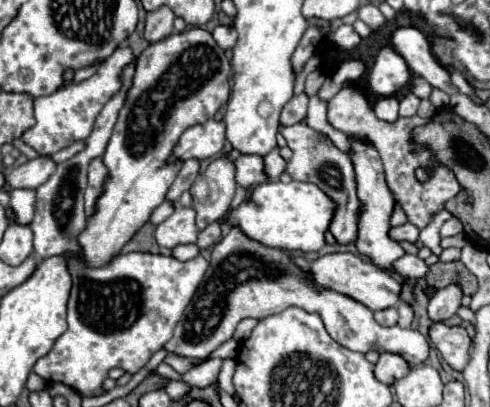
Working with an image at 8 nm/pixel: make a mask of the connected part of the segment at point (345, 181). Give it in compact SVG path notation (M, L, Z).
M294 123L294 125L282 127L280 133L286 139L288 147L292 149L292 159L286 165L286 171L296 181L308 181L308 183L318 185L334 201L336 211L334 211L334 217L330 221L328 231L334 235L338 245L354 243L356 235L358 235L362 203L356 195L356 173L354 173L350 155L342 153L338 147L334 147L334 143L328 137L310 129L306 123Z

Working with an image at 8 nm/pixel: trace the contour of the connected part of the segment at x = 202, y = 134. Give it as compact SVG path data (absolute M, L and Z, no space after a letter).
M206 121L202 125L194 125L190 129L186 129L180 137L180 141L176 143L172 155L170 155L170 163L176 161L186 161L186 159L210 159L214 155L220 155L226 143L226 135L224 135L224 123L222 121Z

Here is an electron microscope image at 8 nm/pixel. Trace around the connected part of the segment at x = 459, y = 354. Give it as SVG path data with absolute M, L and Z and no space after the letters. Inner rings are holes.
M434 323L430 329L430 339L444 357L444 361L454 369L462 371L468 365L470 337L462 327L448 327L444 323Z

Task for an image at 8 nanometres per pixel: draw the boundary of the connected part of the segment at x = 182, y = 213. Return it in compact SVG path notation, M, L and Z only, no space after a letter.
M176 207L174 213L158 225L156 229L156 241L160 247L174 249L182 243L196 243L198 237L196 227L196 211L190 207Z

